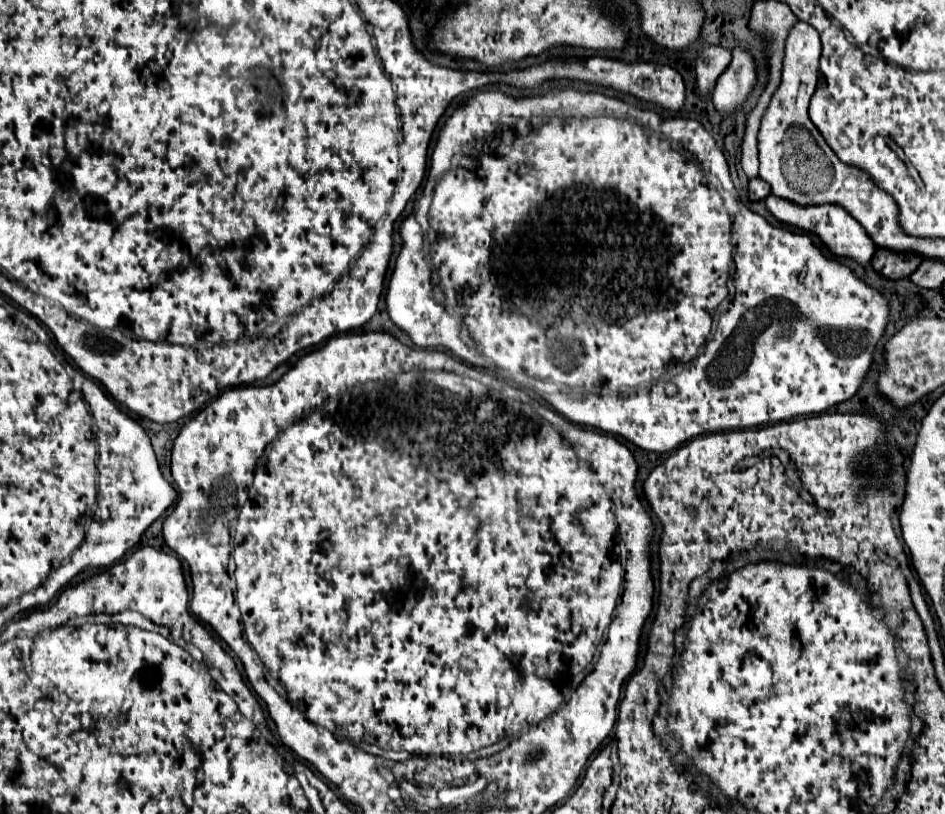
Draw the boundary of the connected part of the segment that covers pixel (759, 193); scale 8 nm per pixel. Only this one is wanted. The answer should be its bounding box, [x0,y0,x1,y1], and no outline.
[748,179,770,201]

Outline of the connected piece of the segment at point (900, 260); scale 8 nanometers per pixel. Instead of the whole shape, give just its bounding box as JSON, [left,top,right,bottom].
[872,249,922,279]

